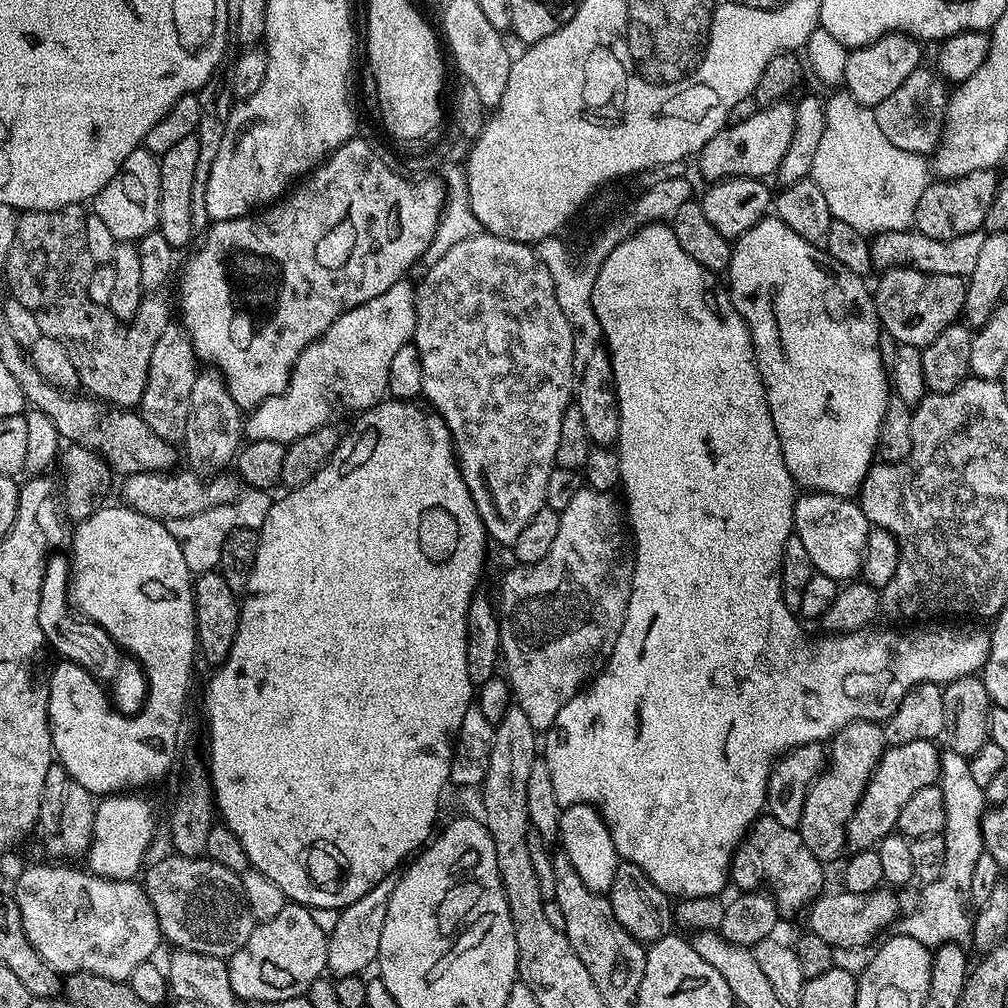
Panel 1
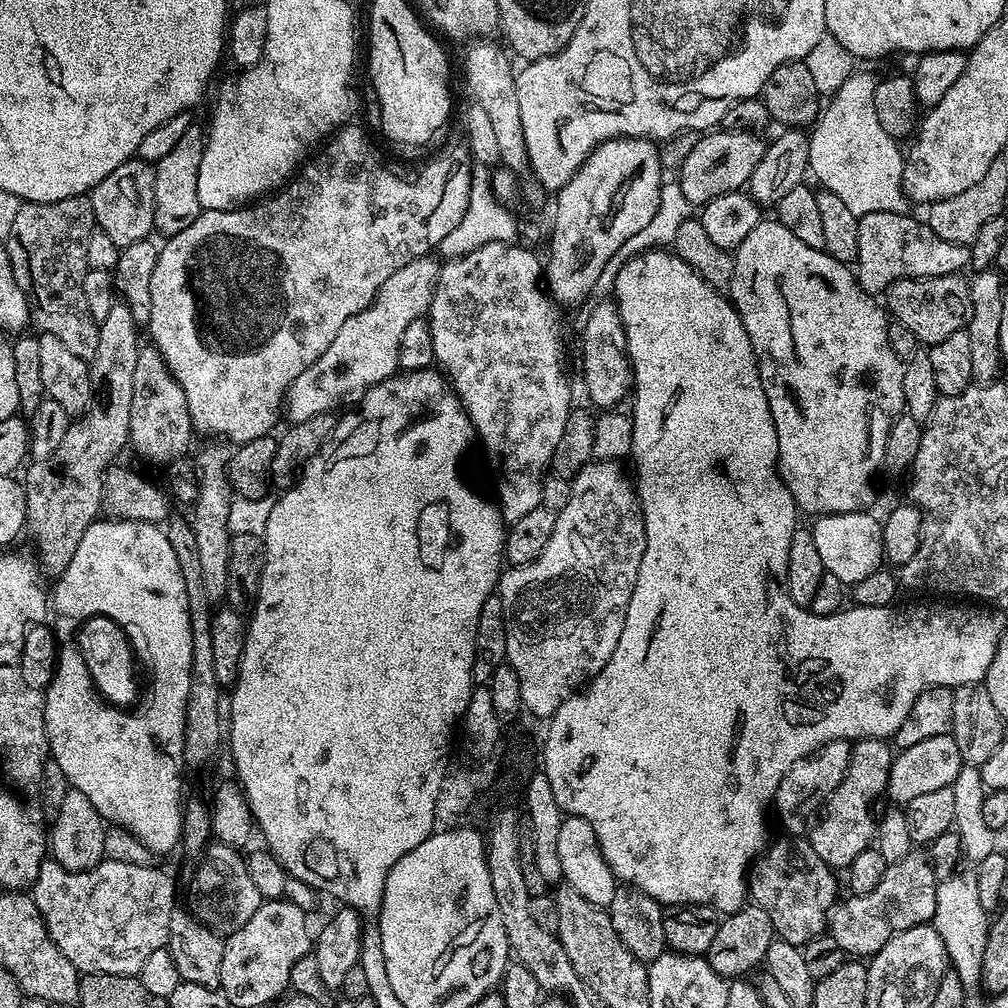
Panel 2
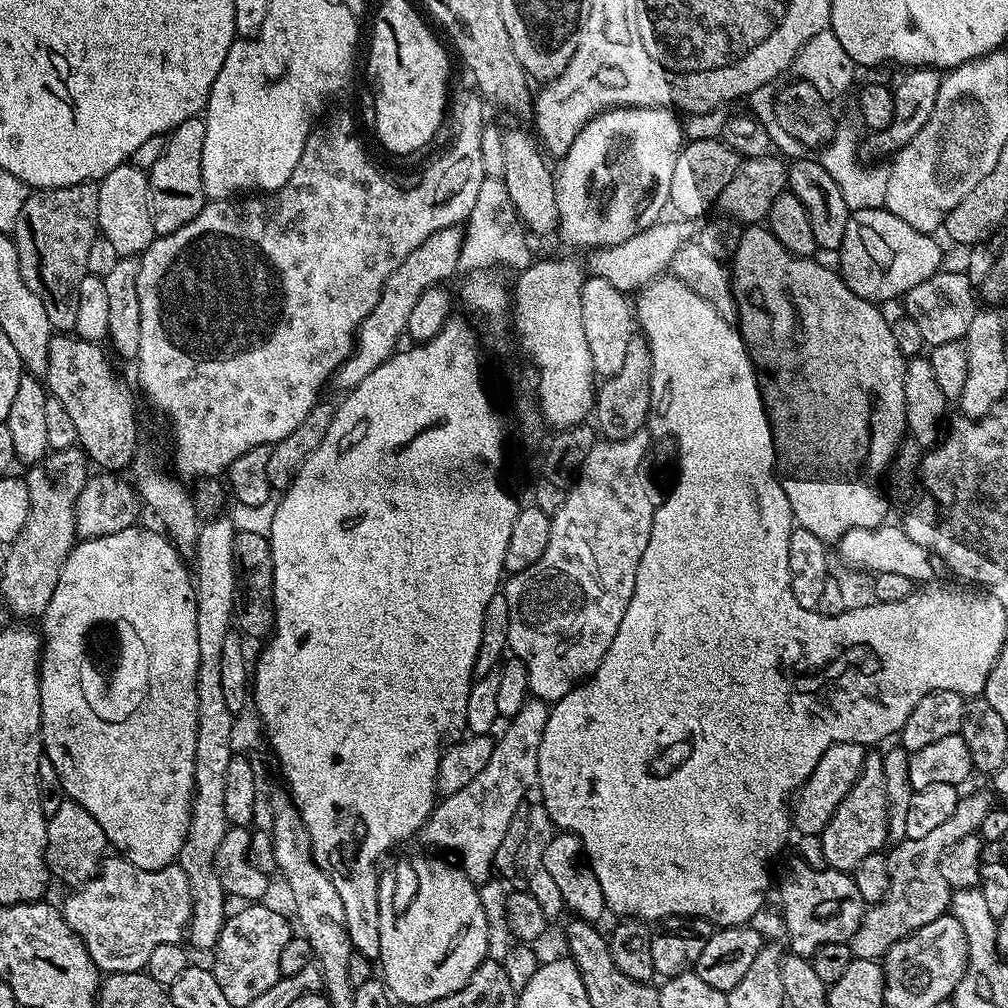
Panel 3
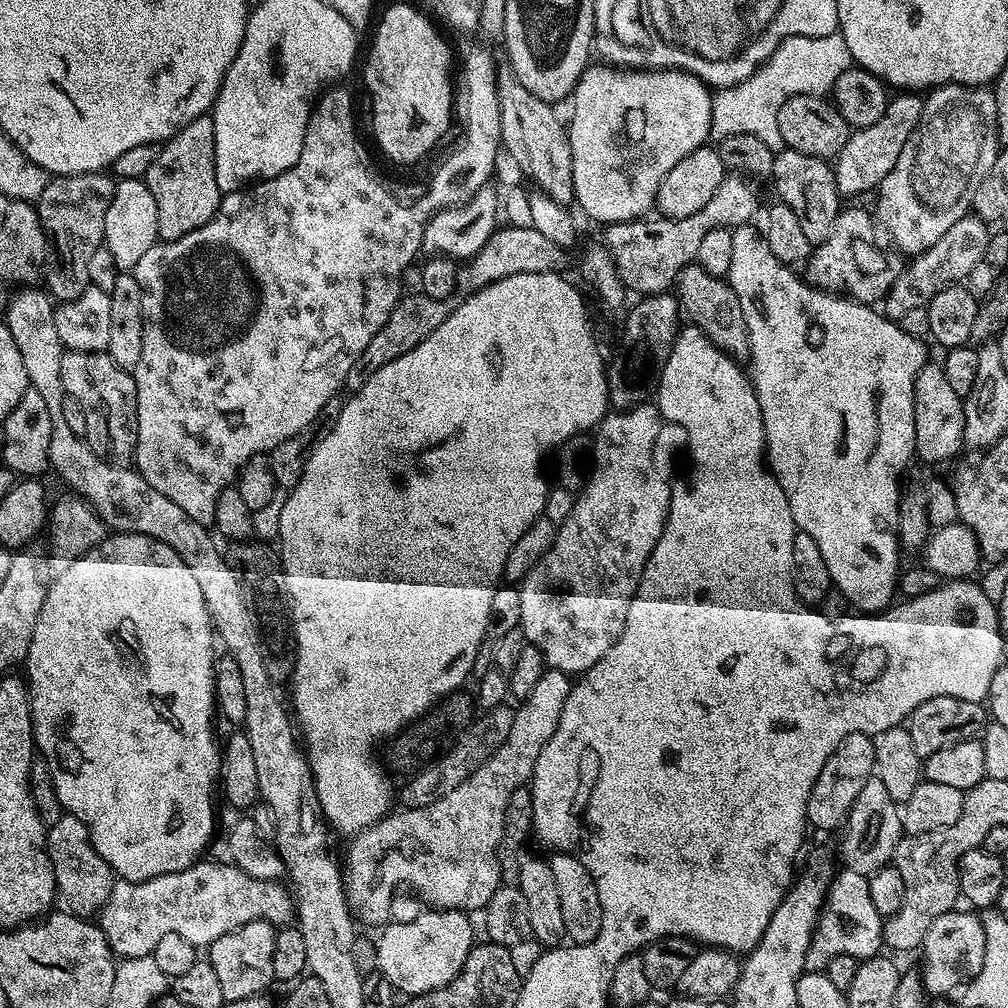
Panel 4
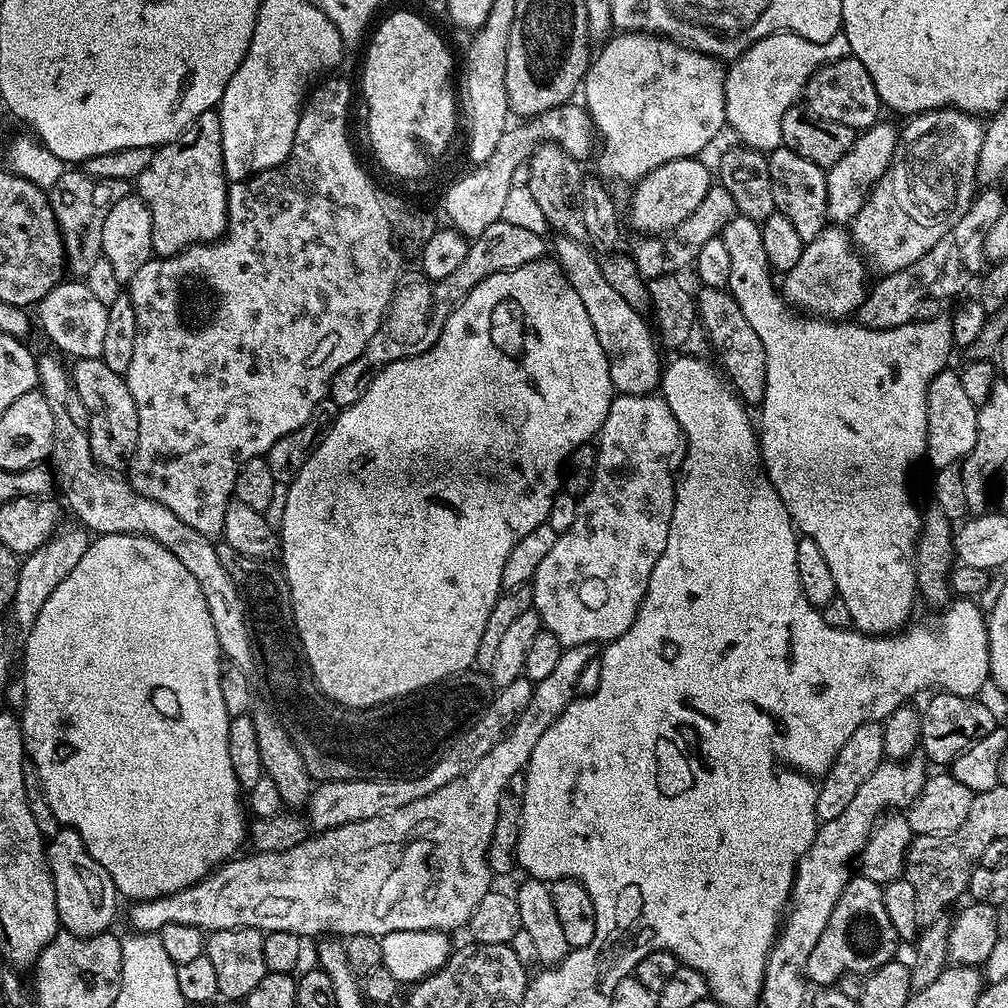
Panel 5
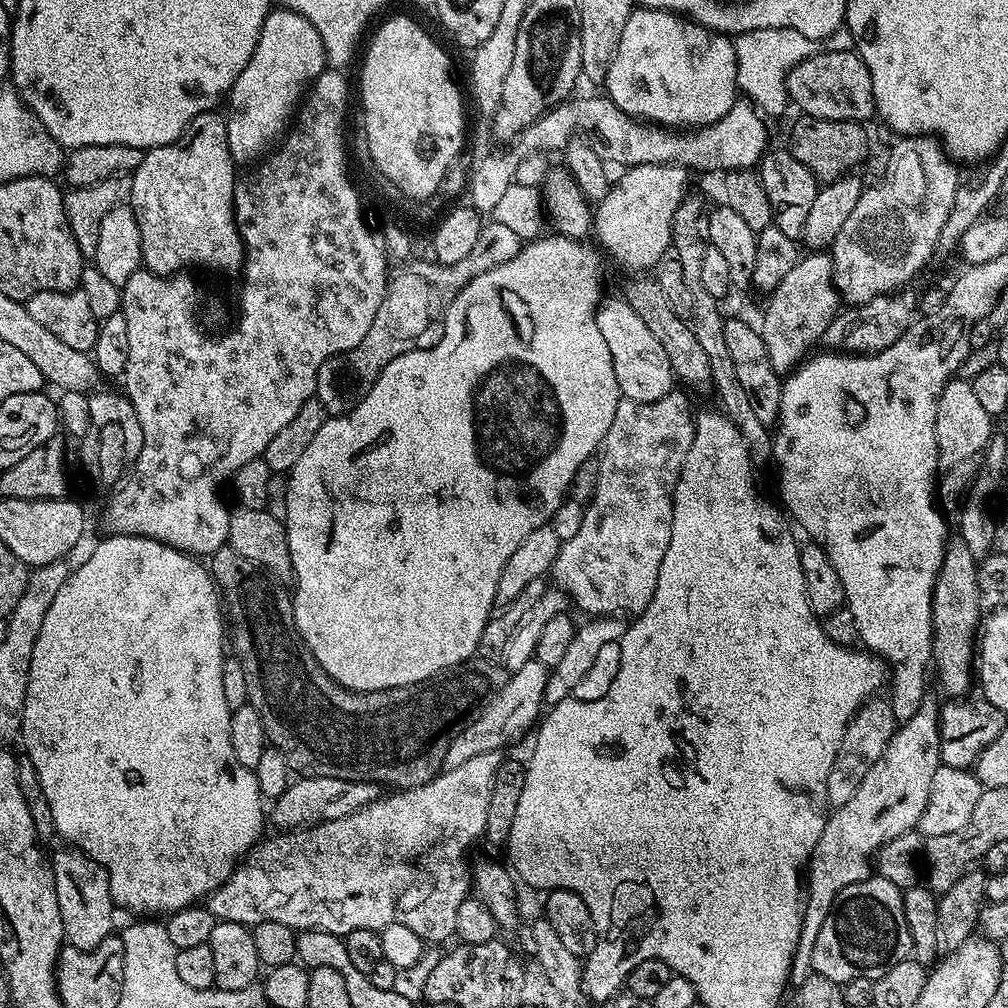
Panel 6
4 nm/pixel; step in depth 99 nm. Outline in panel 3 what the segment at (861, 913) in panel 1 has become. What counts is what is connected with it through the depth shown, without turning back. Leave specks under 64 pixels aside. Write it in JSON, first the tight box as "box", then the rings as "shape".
{"box":[851,792,994,961],"shape":[[[972,792],[961,795],[958,806],[942,826],[938,826],[931,834],[922,838],[903,839],[895,845],[893,852],[887,853],[890,870],[890,890],[876,904],[865,911],[864,920],[851,938],[852,954],[857,960],[883,961],[884,955],[902,938],[912,932],[922,930],[934,918],[945,915],[949,911],[953,889],[948,887],[946,877],[942,875],[940,859],[954,842],[962,842],[962,838],[975,836],[982,826],[982,818],[992,811],[994,801],[984,792]]]}

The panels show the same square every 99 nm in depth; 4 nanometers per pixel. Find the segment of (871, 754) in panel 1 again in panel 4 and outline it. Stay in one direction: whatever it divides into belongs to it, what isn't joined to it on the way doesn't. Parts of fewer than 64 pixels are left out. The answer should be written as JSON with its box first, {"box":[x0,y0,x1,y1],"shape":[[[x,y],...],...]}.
{"box":[840,778,905,877],"shape":[[[875,778],[868,780],[866,786],[862,786],[862,794],[858,794],[858,798],[848,809],[848,818],[842,825],[844,837],[840,840],[841,865],[854,870],[854,874],[862,874],[866,877],[871,876],[879,868],[889,867],[893,863],[898,842],[905,835],[904,824],[900,821],[900,813],[898,801],[890,798],[890,794],[886,794],[886,786],[882,786],[882,782]]]}

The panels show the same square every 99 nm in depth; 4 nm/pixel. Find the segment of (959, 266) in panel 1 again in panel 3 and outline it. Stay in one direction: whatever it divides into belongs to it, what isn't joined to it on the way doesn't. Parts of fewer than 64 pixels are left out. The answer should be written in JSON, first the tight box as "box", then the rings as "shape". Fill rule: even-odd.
{"box":[838,208,941,302],"shape":[[[867,208],[852,212],[851,223],[869,224],[865,232],[859,232],[856,226],[849,227],[844,241],[840,244],[838,255],[840,277],[858,294],[858,298],[881,302],[880,300],[899,301],[918,282],[926,282],[934,273],[941,271],[940,244],[935,235],[914,230],[910,222],[898,218],[898,214],[889,212],[887,208]],[[876,227],[888,228],[888,236],[883,236]]]}

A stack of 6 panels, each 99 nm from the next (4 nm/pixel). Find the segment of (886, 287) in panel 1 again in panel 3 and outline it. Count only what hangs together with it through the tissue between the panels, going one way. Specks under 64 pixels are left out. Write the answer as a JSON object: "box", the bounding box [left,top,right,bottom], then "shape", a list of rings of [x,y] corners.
{"box":[902,270,978,346],"shape":[[[941,270],[934,273],[926,282],[918,282],[914,290],[902,297],[902,305],[908,311],[916,332],[928,346],[942,342],[963,340],[970,330],[970,322],[974,322],[974,314],[978,310],[978,292],[968,277],[967,271],[947,272]]]}

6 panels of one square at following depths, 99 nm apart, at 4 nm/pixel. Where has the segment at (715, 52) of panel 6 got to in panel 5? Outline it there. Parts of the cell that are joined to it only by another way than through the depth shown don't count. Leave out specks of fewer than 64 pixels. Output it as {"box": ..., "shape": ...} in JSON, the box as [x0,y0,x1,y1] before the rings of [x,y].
{"box":[583,30,726,182],"shape":[[[641,30],[613,35],[597,56],[595,53],[584,73],[583,103],[595,131],[597,128],[604,135],[604,153],[596,160],[601,177],[617,176],[629,182],[641,180],[650,170],[671,160],[699,157],[700,151],[726,128],[725,65],[696,48],[675,44],[664,36],[647,36],[646,33]]]}

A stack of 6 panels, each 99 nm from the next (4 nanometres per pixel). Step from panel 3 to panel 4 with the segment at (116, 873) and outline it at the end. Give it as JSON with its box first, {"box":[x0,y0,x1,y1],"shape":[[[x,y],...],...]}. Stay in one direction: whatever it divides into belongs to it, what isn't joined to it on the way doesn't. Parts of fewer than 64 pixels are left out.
{"box":[98,862,290,958],"shape":[[[231,862],[225,864],[191,864],[186,870],[178,870],[174,874],[162,874],[158,878],[150,878],[134,883],[132,880],[117,879],[110,890],[110,898],[106,898],[103,908],[98,913],[98,923],[104,932],[106,942],[117,958],[142,958],[151,956],[154,946],[158,946],[158,938],[162,934],[178,934],[186,938],[186,942],[197,946],[214,943],[222,934],[234,930],[238,926],[246,926],[246,922],[268,920],[273,926],[284,926],[290,920],[290,892],[282,883],[275,880],[255,880],[237,868]]]}

